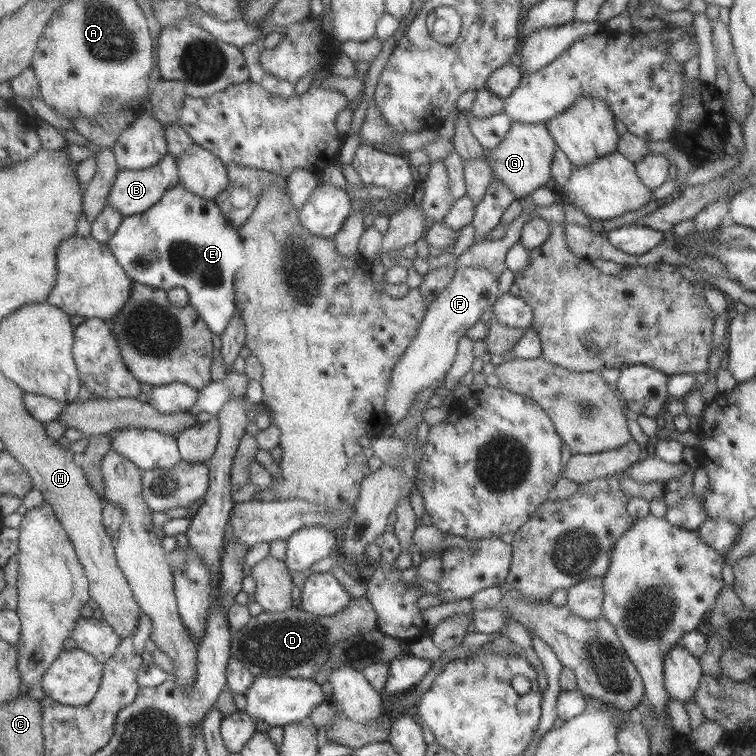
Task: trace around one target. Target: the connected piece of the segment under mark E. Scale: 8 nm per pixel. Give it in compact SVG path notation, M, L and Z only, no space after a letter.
M178 184L166 191L161 200L148 211L123 217L118 230L106 244L116 257L117 263L124 268L133 282L152 288L162 288L166 292L174 287L185 288L189 294L189 303L198 310L208 328L214 335L222 335L238 311L233 285L234 273L245 263L238 228L232 226L215 200L200 198Z

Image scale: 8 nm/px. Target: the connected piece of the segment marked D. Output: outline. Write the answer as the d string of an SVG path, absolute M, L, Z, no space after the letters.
M352 598L351 603L334 616L316 616L302 608L292 608L284 612L263 612L252 616L244 628L233 630L231 658L240 660L254 676L291 676L292 678L312 679L314 672L318 672L326 664L327 650L331 646L338 641L358 635L361 630L375 630L377 624L377 612L374 605L366 598Z

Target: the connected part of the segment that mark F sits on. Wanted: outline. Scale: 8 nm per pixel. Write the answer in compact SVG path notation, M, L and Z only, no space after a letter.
M482 267L456 268L452 282L428 305L417 335L393 368L384 406L390 425L394 426L406 417L419 392L444 381L455 361L460 338L466 335L466 331L480 320L484 310L491 308L501 295L496 277L490 271Z

